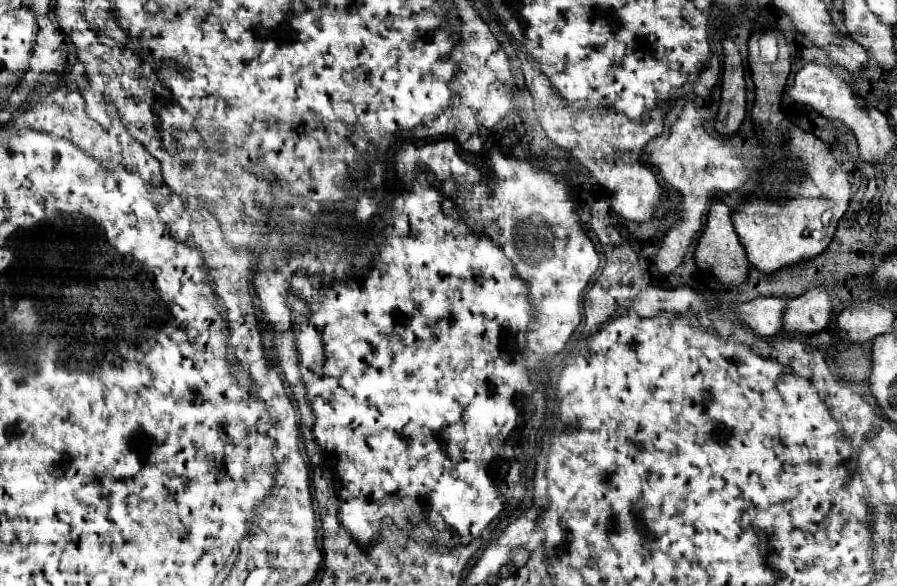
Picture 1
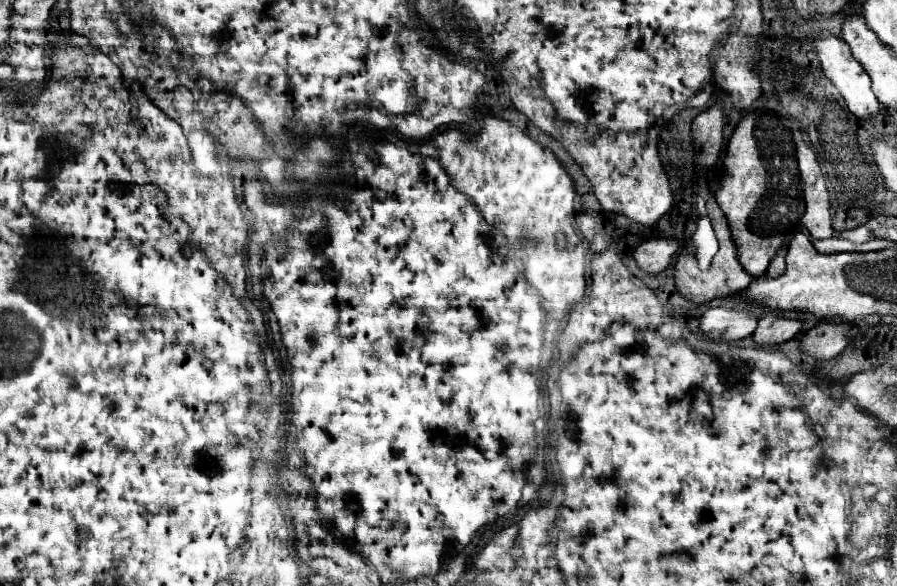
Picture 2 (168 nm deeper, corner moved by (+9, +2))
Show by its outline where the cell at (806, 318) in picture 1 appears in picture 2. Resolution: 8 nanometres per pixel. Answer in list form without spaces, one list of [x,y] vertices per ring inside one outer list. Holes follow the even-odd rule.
[[[765,310],[759,318],[759,326],[753,334],[753,340],[761,346],[777,346],[801,334],[803,320],[783,318],[775,310]]]

